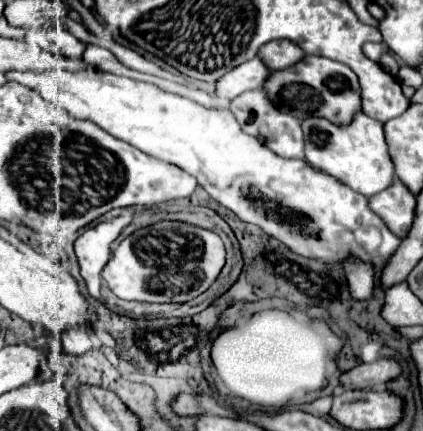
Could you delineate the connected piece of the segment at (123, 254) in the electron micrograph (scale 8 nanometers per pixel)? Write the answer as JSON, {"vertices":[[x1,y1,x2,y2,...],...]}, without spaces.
{"vertices":[[162,220,126,236,108,264,102,278,122,300,142,302,188,302,210,288,224,266,222,238,206,228]]}

